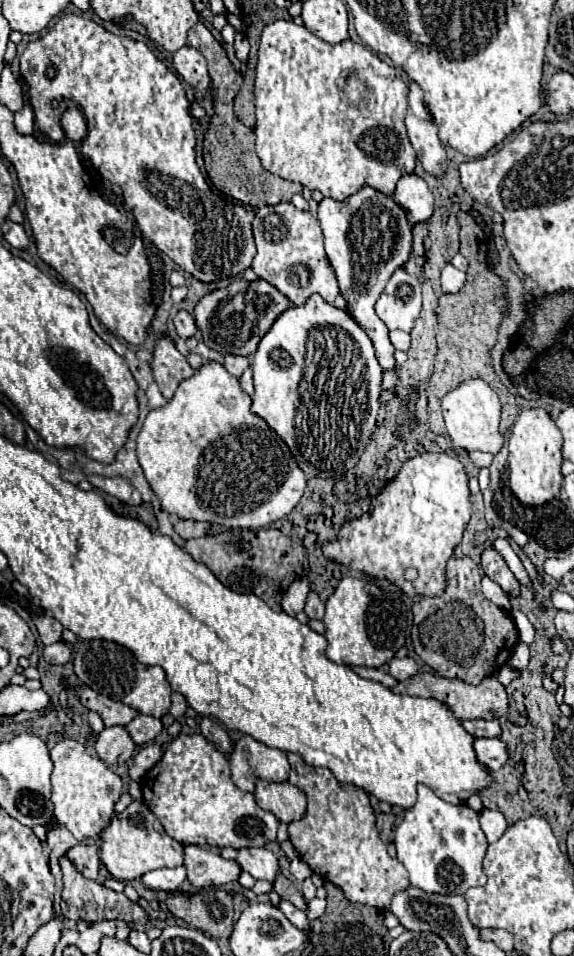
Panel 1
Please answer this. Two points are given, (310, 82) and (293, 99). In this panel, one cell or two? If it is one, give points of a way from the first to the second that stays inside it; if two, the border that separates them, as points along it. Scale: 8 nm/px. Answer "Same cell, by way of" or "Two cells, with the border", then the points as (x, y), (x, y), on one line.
Same cell, by way of (312, 92)

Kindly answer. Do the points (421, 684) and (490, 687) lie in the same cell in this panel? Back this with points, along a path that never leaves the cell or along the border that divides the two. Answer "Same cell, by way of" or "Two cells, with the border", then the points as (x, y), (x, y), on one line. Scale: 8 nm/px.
Same cell, by way of (481, 689)

